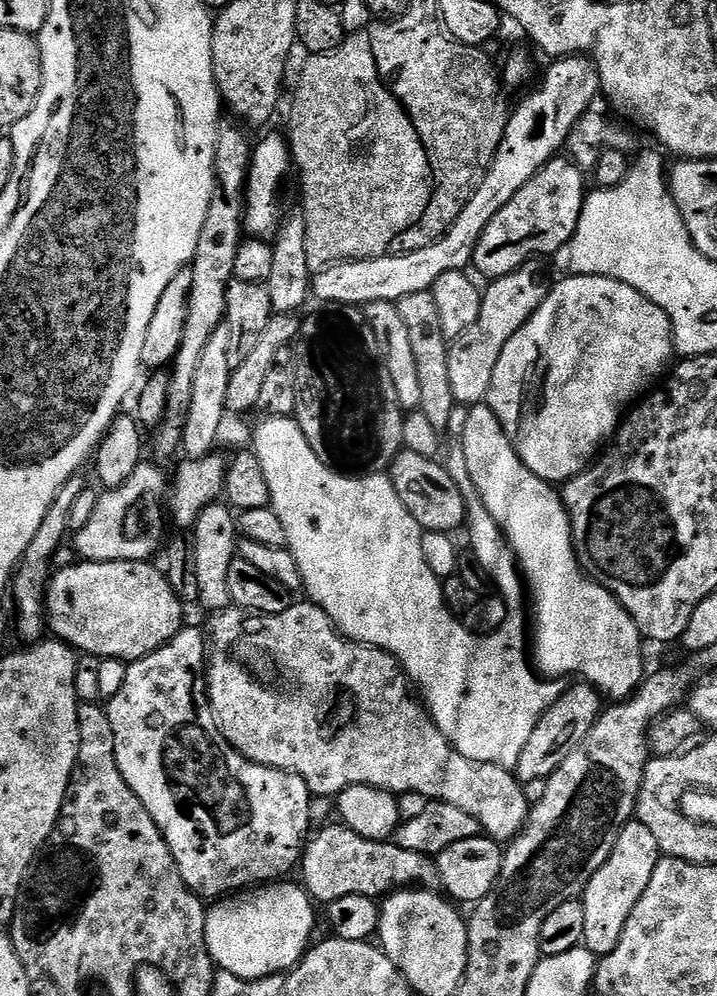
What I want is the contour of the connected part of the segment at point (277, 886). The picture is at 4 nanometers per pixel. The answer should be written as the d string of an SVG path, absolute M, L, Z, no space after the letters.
M269 882L241 890L227 898L220 898L207 909L206 944L212 955L212 962L220 972L229 972L243 980L257 980L267 976L287 973L300 963L304 953L313 943L312 927L316 924L314 901L299 883Z

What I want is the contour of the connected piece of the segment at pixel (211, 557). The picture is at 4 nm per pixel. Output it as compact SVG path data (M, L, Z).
M224 502L207 504L190 529L190 539L194 570L198 570L199 607L204 607L208 614L223 612L232 604L230 566L238 559L238 529L233 509Z

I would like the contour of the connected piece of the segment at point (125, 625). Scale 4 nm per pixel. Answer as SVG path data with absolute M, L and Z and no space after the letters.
M115 560L114 562L75 562L49 579L44 602L46 628L55 639L71 644L77 653L99 656L101 660L141 660L170 643L185 623L185 605L174 594L167 576L152 562Z

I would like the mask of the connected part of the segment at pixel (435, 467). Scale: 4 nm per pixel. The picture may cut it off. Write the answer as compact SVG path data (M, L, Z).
M407 450L402 451L392 459L390 479L398 498L402 498L402 506L410 510L410 514L424 532L452 534L455 533L455 528L460 530L465 527L467 508L462 493L439 459L423 457L422 454Z

